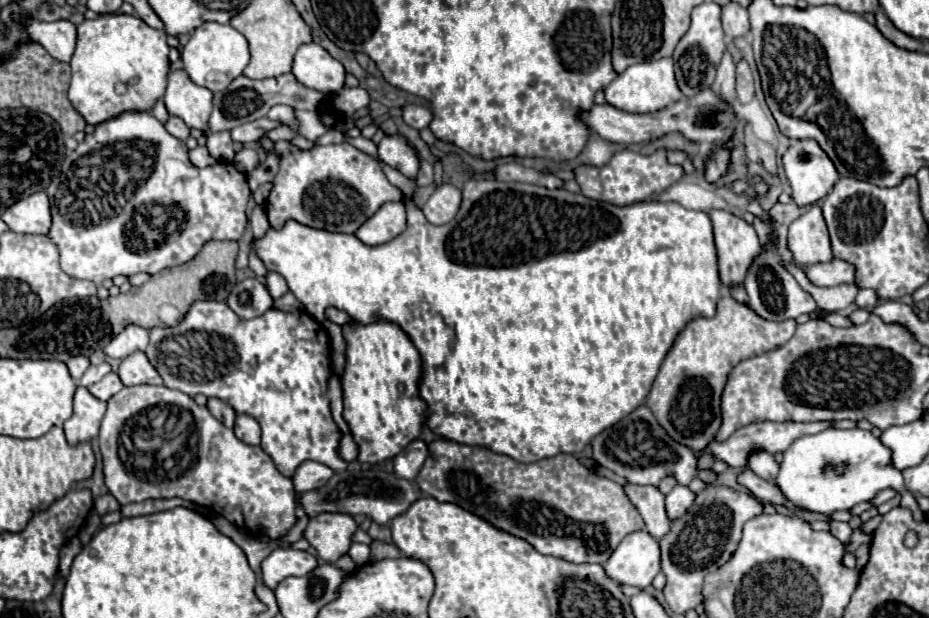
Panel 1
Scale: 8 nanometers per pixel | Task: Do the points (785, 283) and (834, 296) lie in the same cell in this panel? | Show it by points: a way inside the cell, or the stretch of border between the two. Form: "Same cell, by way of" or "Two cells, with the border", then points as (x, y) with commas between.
Two cells, with the border (782, 259), (780, 265), (787, 269), (788, 273), (791, 273), (796, 278), (800, 287), (814, 298), (818, 310)

